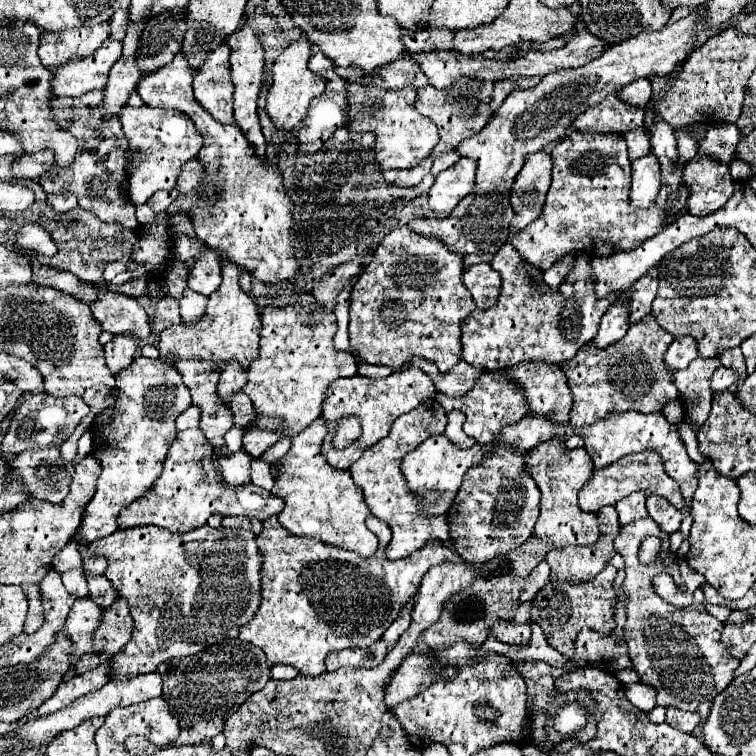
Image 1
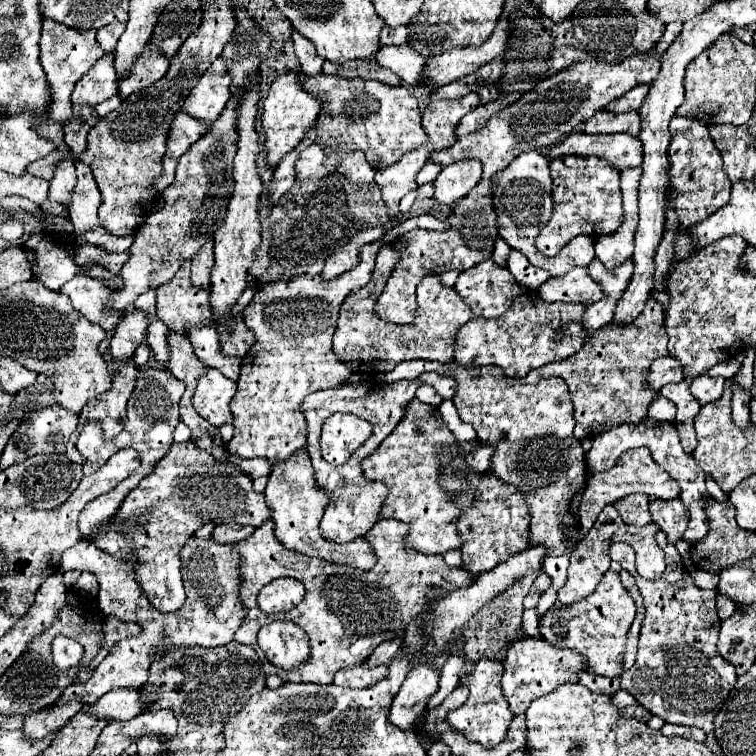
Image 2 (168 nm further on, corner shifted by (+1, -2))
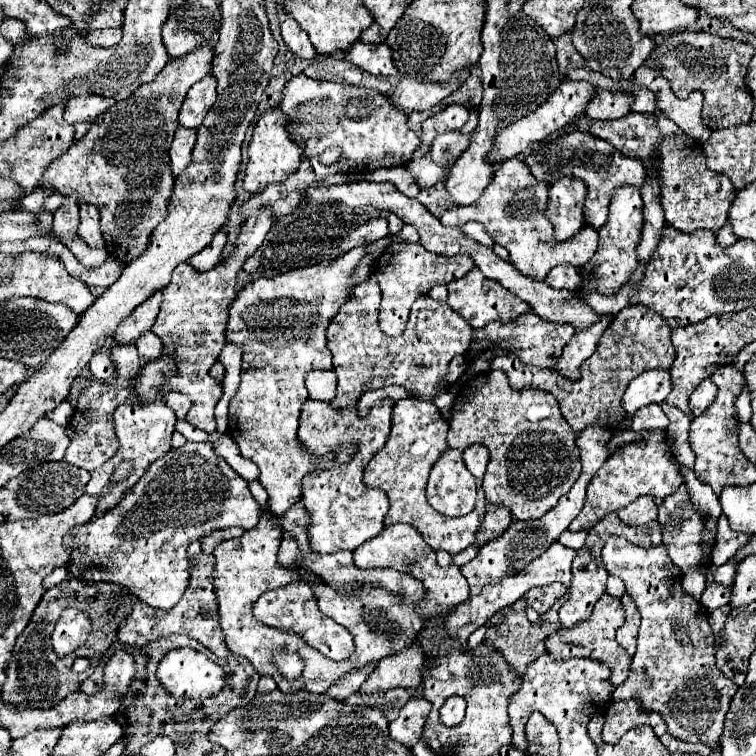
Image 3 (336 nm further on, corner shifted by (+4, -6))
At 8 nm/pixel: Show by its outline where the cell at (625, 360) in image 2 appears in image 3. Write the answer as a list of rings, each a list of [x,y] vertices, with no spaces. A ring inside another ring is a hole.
[[[631,305],[625,307],[605,329],[605,333],[597,343],[595,353],[581,365],[581,375],[577,381],[563,381],[551,369],[521,365],[521,361],[517,361],[513,353],[505,357],[495,357],[491,361],[491,369],[505,371],[509,375],[509,383],[513,389],[535,387],[553,393],[555,399],[559,401],[565,421],[579,435],[587,425],[601,425],[615,429],[625,419],[621,397],[629,381],[647,369],[671,369],[673,357],[675,349],[671,345],[671,327],[667,325],[667,321],[645,305]]]

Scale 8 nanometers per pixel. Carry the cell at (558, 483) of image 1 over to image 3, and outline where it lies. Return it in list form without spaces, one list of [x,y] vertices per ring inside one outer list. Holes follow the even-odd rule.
[[[487,371],[461,387],[451,407],[447,451],[431,469],[427,483],[431,507],[447,517],[459,517],[471,511],[463,507],[463,457],[459,455],[473,443],[485,445],[491,453],[485,475],[487,501],[509,507],[515,519],[529,521],[543,517],[581,475],[575,433],[563,419],[557,399],[541,389],[511,389],[503,371]],[[525,509],[531,511],[523,513]]]

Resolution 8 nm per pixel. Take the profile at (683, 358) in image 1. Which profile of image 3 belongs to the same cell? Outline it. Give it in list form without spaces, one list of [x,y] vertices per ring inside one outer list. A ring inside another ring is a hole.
[[[651,369],[635,377],[629,383],[621,401],[627,417],[625,421],[621,421],[621,425],[617,425],[617,433],[623,433],[625,429],[631,427],[631,419],[641,407],[649,403],[663,403],[669,391],[671,391],[671,375],[665,369]]]

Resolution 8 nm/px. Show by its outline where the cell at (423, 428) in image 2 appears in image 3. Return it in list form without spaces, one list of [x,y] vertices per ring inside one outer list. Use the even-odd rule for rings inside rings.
[[[415,397],[397,401],[393,405],[391,437],[387,439],[385,447],[365,467],[363,483],[367,487],[377,487],[387,493],[389,511],[385,517],[385,527],[395,525],[395,523],[409,523],[411,527],[415,527],[421,533],[421,537],[433,551],[447,551],[447,553],[455,555],[475,543],[475,535],[481,525],[487,499],[485,499],[485,493],[483,493],[481,481],[479,481],[477,505],[465,517],[449,519],[449,517],[437,513],[427,503],[427,497],[425,497],[425,485],[429,479],[427,475],[429,475],[431,467],[435,465],[435,461],[447,449],[447,441],[445,441],[447,431],[449,431],[449,423],[441,417],[439,409],[431,401],[421,401]]]

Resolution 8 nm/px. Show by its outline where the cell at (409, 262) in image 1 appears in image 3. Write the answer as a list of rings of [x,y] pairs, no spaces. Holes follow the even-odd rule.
[[[371,275],[363,285],[351,291],[349,301],[341,305],[339,313],[327,327],[327,345],[333,355],[333,371],[337,375],[337,395],[331,403],[335,409],[351,407],[365,391],[387,385],[401,385],[409,389],[413,397],[431,401],[441,393],[441,389],[449,389],[449,383],[443,379],[447,375],[449,361],[469,349],[473,327],[447,303],[421,295],[413,303],[409,327],[399,337],[383,335],[379,329],[380,303],[381,291]]]

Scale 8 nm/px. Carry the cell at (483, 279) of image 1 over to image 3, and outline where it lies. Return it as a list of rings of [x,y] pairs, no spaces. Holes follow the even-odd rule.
[[[473,267],[465,277],[457,279],[457,281],[451,281],[447,285],[449,289],[449,299],[447,299],[447,305],[457,311],[473,329],[479,329],[479,327],[485,327],[487,323],[491,321],[503,321],[503,323],[509,323],[509,321],[515,321],[519,315],[525,315],[531,311],[531,307],[521,301],[515,293],[511,293],[509,289],[501,287],[497,281],[491,281],[487,279],[477,267]]]

